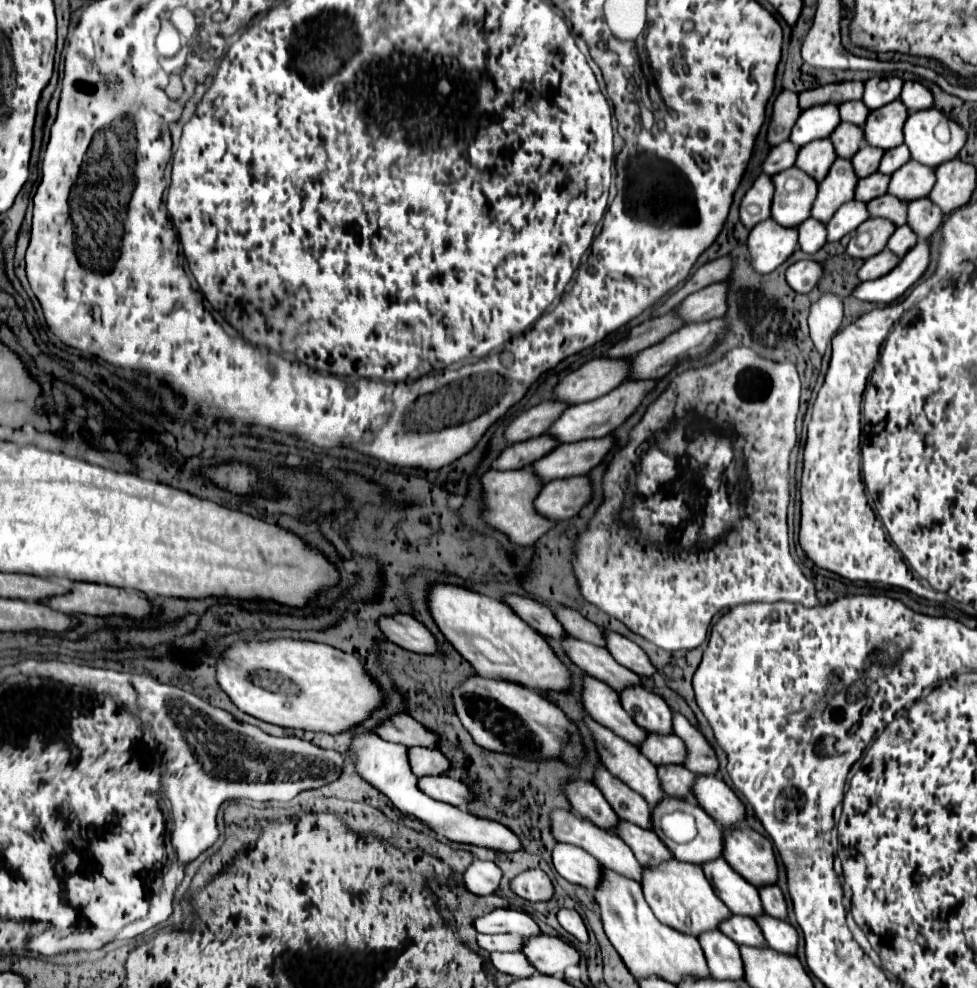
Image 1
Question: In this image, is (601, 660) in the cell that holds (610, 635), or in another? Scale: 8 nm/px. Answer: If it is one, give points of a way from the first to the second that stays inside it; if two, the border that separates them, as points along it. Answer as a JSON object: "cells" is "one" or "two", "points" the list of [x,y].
{"cells":"two","points":[[605,647],[618,664],[625,666],[628,670],[635,672],[641,677]]}

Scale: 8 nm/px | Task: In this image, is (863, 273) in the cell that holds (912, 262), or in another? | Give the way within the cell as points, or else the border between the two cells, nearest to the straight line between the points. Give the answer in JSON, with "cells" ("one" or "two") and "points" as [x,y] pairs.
{"cells":"two","points":[[861,283],[865,281],[874,281],[876,280],[876,278],[881,278],[882,276],[884,276],[884,274],[891,272],[900,263],[901,259]]}

